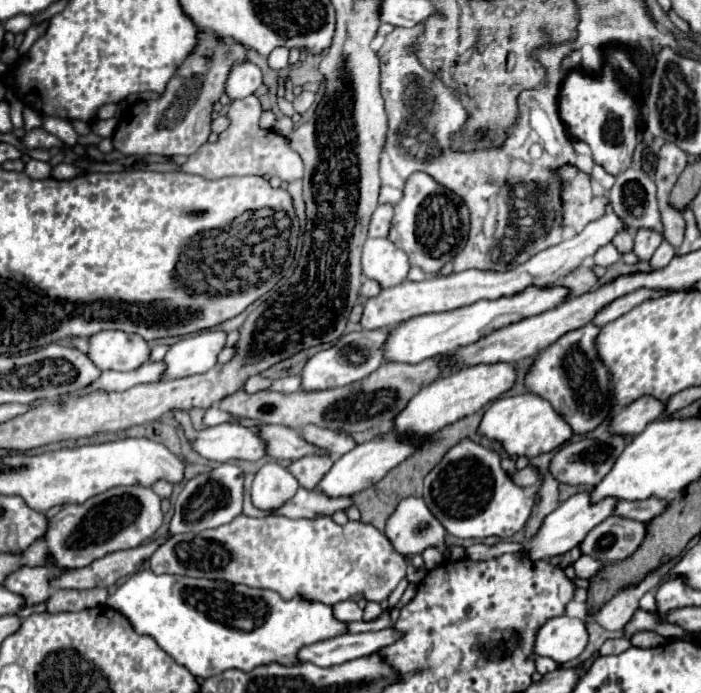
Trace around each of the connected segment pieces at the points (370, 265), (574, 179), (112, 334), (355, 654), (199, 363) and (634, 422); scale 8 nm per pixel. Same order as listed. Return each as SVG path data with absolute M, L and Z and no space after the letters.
M368 238L362 250L362 272L376 280L380 288L392 288L406 280L410 262L404 250L396 248L388 238Z
M564 164L554 170L560 180L562 224L580 232L586 224L600 220L608 206L608 198L594 194L592 178L584 170Z
M104 330L90 340L90 360L100 370L134 370L148 362L150 344L140 334L128 334L122 330Z
M394 626L368 634L342 634L338 638L330 638L330 642L316 642L314 646L304 646L298 652L298 658L302 658L302 662L312 662L316 666L336 666L356 658L370 656L378 648L388 646L398 638L400 634L394 630Z
M200 330L172 344L164 356L168 366L166 378L174 380L210 370L216 364L218 352L226 346L226 336L224 330Z
M642 396L638 402L626 406L618 416L612 418L612 434L640 434L648 422L662 418L666 412L666 402L654 396Z

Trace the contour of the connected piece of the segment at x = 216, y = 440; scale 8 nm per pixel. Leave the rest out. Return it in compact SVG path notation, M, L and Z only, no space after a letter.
M226 422L204 430L186 430L194 450L214 462L226 460L260 460L266 456L266 442L260 436L258 426L242 426L238 422Z

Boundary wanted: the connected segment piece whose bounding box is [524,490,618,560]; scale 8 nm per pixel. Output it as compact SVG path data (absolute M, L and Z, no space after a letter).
M590 490L574 494L572 498L568 498L566 502L562 502L560 508L556 508L552 514L546 516L540 532L536 534L536 538L532 538L526 544L524 552L528 554L530 560L538 560L538 558L552 558L552 556L558 556L558 554L564 554L564 552L572 550L574 546L578 546L586 538L586 534L594 526L598 526L600 522L604 522L616 510L616 504L618 504L616 498L604 498L602 502L592 504Z

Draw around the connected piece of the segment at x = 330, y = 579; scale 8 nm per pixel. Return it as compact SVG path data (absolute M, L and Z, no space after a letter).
M240 514L230 524L200 534L170 536L150 556L150 570L154 574L182 574L268 588L284 600L294 598L294 594L306 594L306 598L330 606L356 594L382 602L406 576L406 568L404 556L374 526L362 522L338 526L328 516L292 520L276 514L262 518Z

